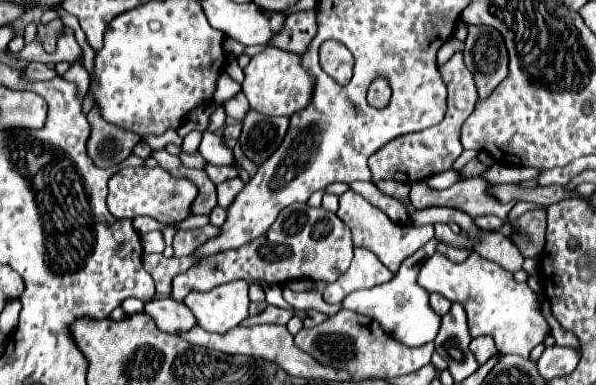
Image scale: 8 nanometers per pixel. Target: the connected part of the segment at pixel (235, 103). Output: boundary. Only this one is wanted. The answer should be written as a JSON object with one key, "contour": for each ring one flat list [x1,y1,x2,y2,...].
{"contour":[[239,93,239,95,235,95,233,99,229,99,227,103,223,103,225,105,225,111,227,111,227,115,229,117,233,117,233,119,237,119,237,121,241,121,247,113,249,113,249,105,247,105,247,99,245,99,245,95,243,93]]}

